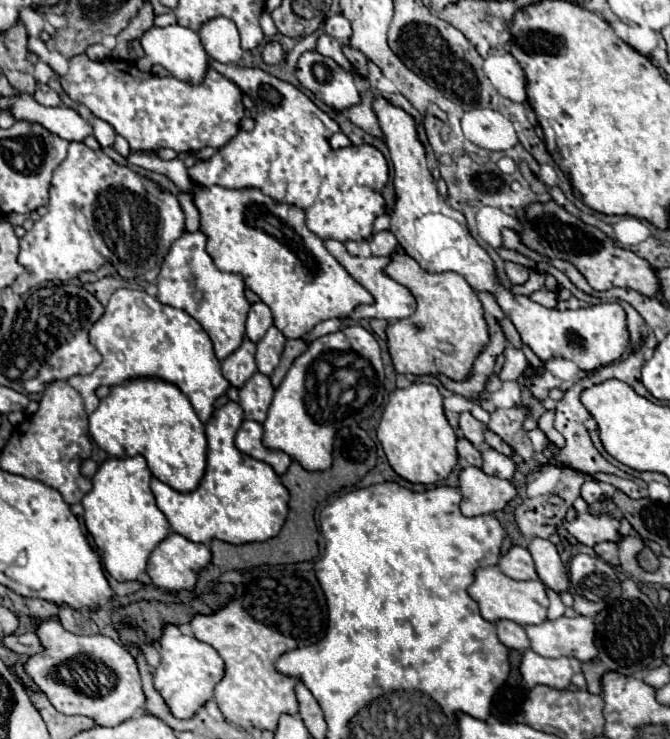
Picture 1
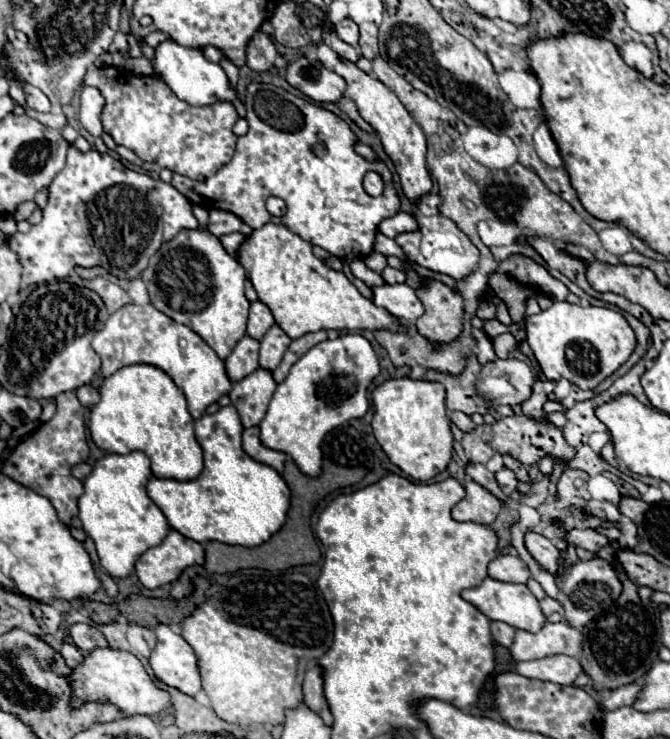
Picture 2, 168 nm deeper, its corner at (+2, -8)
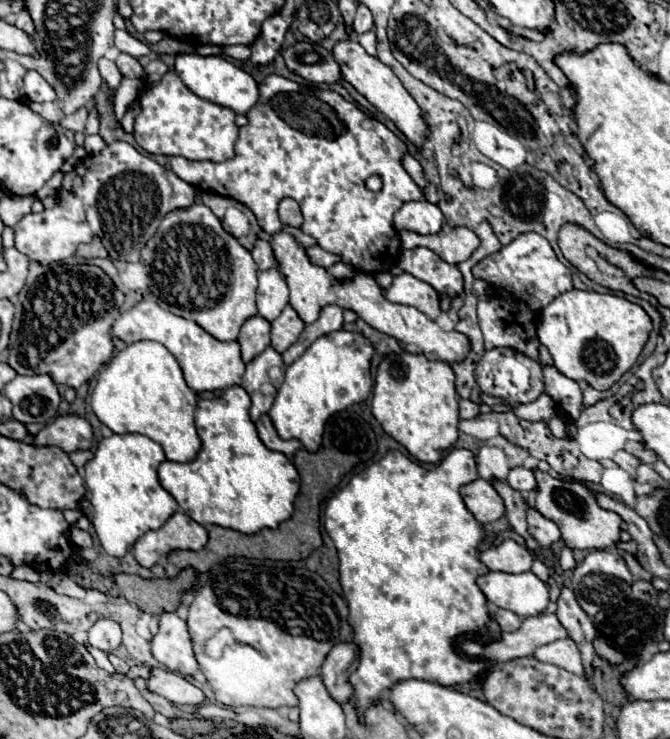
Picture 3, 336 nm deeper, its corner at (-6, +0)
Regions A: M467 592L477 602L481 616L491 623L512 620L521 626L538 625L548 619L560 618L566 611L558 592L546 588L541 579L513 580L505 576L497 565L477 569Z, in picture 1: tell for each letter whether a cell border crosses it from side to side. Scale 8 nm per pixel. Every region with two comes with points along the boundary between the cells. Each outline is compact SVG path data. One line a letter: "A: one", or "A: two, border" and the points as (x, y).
A: two, border (545, 587), (544, 590), (548, 600), (548, 618)

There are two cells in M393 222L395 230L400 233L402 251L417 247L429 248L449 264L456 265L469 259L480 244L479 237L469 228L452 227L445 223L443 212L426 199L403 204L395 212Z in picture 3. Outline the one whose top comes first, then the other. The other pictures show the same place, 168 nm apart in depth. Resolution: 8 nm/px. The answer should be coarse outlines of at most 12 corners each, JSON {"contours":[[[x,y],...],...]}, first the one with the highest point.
{"contours":[[[426,199],[395,212],[397,233],[437,234],[443,212]],[[443,223],[439,233],[400,232],[402,251],[429,248],[449,264],[475,252],[479,237]]]}

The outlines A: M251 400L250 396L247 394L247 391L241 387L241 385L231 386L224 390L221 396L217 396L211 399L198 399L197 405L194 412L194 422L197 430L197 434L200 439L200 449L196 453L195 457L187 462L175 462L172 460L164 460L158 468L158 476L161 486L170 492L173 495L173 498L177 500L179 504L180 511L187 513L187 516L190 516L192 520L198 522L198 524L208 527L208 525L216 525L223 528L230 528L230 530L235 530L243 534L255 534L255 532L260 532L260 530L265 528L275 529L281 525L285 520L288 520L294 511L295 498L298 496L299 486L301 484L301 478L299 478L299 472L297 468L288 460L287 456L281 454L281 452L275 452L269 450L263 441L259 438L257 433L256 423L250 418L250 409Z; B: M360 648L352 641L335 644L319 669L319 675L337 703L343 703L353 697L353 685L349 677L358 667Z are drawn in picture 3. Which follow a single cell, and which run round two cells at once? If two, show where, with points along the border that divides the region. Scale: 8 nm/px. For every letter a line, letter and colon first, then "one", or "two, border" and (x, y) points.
A: one
B: one

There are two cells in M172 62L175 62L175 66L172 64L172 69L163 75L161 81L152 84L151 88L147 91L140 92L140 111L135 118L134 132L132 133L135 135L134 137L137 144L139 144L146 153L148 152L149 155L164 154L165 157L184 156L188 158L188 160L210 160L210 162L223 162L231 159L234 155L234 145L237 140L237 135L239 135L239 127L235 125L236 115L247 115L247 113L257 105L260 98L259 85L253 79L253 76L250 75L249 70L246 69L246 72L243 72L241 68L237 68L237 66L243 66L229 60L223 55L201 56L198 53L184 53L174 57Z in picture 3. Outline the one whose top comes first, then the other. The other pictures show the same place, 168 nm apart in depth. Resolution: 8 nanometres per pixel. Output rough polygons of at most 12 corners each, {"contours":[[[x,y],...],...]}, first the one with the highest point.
{"contours":[[[184,53],[172,70],[203,100],[247,115],[259,85],[223,55]],[[174,70],[141,91],[132,134],[149,155],[223,162],[235,112]]]}

